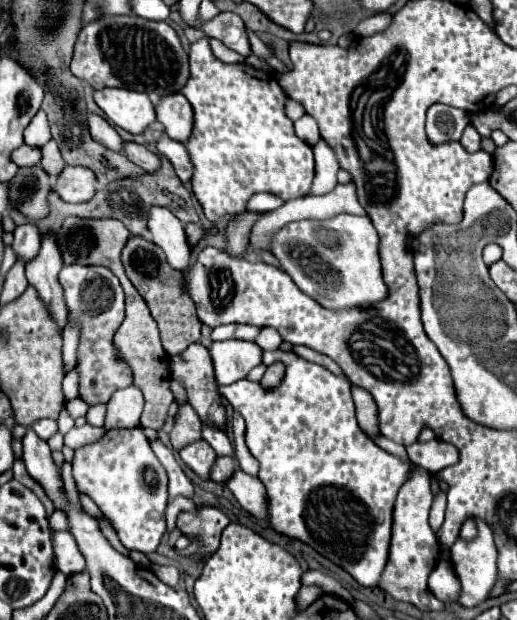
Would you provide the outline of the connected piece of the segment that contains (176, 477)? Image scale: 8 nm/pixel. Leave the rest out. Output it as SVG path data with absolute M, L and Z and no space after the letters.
M151 441L151 447L157 455L159 461L163 461L163 467L167 469L168 476L168 494L169 502L177 497L187 497L187 499L193 499L195 495L195 489L193 489L193 483L189 481L189 477L183 473L181 465L177 463L175 455L171 449L167 449L161 441Z

